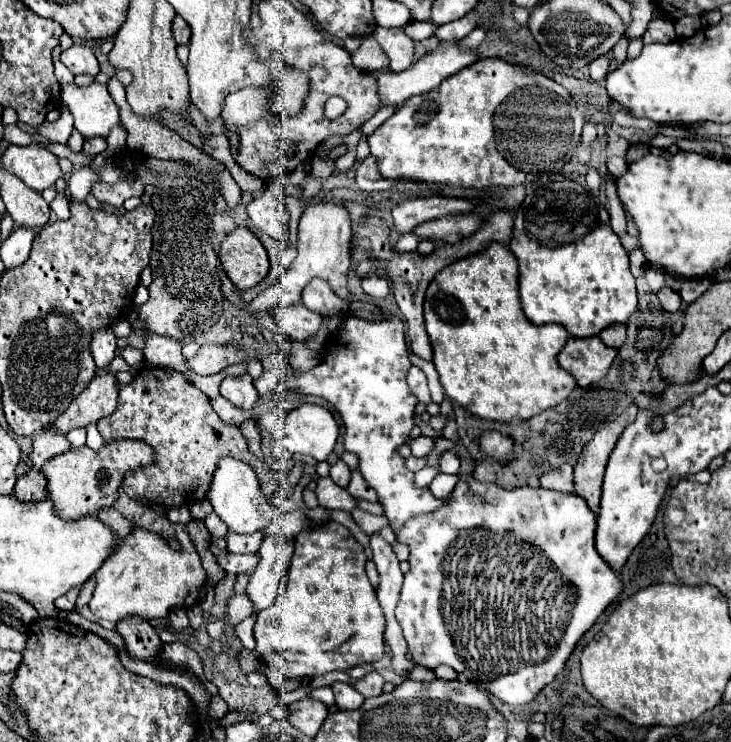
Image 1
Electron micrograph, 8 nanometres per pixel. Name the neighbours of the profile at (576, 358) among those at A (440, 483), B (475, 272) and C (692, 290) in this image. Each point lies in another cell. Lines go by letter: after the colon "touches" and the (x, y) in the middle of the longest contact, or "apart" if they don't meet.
A: apart
B: touches (563, 367)
C: apart

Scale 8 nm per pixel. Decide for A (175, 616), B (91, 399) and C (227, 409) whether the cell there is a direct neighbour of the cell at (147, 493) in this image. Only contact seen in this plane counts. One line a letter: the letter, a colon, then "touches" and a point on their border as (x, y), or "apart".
A: apart
B: touches (114, 408)
C: touches (220, 416)

